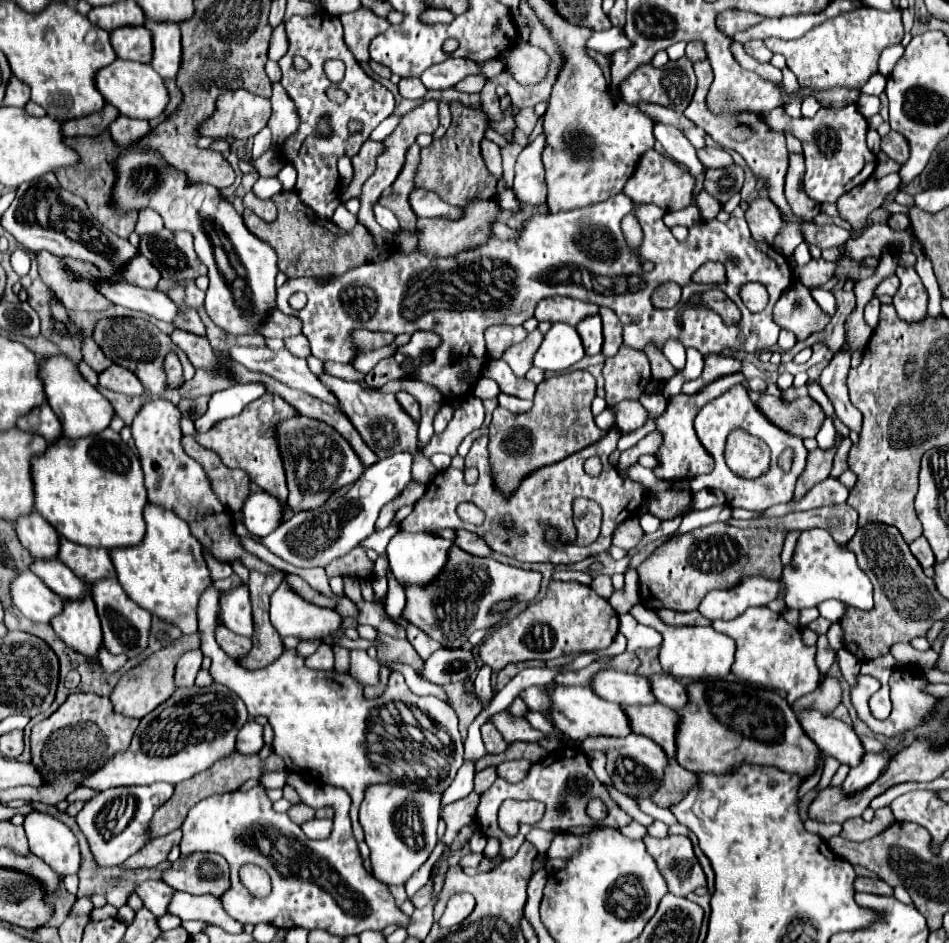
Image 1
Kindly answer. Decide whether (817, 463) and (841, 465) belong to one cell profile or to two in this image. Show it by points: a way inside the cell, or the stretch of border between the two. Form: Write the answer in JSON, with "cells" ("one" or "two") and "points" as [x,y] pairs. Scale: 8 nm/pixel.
{"cells":"two","points":[[833,461],[838,445],[841,443],[843,437]]}

